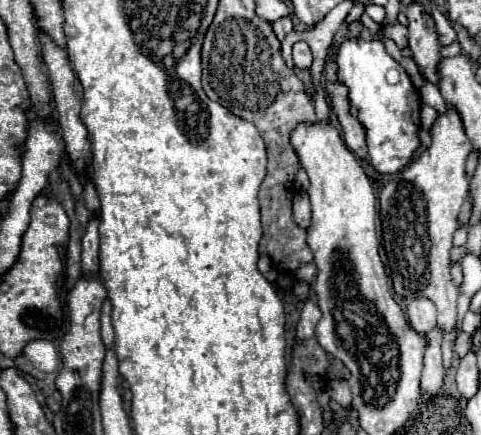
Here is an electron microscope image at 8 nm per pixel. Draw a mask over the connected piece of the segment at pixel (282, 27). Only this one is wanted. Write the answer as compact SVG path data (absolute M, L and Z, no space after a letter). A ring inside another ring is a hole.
M282 17L282 19L274 21L274 23L272 23L272 29L274 29L276 37L282 41L288 33L292 33L292 21L290 21L290 17Z

